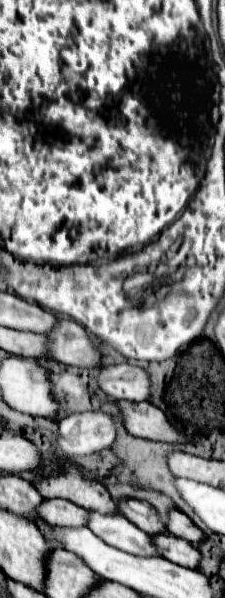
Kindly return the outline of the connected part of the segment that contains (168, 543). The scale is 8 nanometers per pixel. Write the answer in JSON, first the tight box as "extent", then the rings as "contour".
{"extent":[153,533,201,569],"contour":[[[171,533],[167,535],[159,535],[159,537],[153,537],[157,539],[157,545],[161,547],[161,555],[181,567],[187,567],[187,569],[197,569],[199,563],[201,563],[201,553],[185,539],[179,539]]]}

